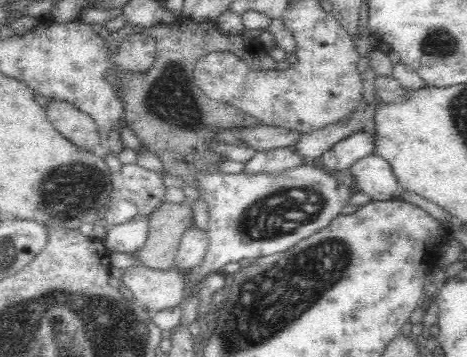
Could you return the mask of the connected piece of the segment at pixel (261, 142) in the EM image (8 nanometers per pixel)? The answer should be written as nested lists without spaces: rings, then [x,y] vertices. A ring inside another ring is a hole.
[[[248,125],[242,129],[241,141],[246,147],[257,151],[267,151],[275,147],[289,147],[302,135],[296,131],[289,131],[283,127]]]

